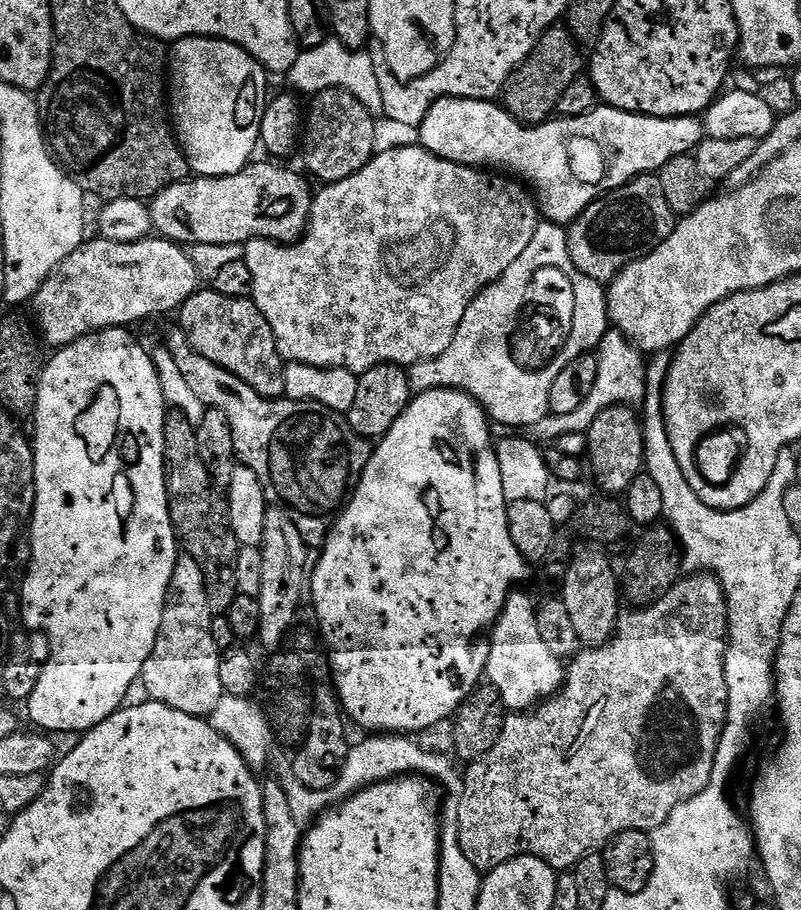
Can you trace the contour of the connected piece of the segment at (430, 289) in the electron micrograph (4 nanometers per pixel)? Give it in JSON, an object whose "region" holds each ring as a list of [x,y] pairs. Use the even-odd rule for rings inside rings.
{"region":[[[422,147],[399,148],[373,156],[358,174],[343,179],[342,182],[325,185],[313,197],[311,217],[308,219],[308,230],[294,244],[278,244],[275,240],[249,240],[244,245],[244,260],[250,266],[250,275],[254,277],[251,299],[255,300],[258,310],[270,322],[274,338],[281,356],[285,361],[309,364],[318,368],[348,368],[359,374],[379,364],[398,364],[411,366],[421,364],[424,360],[433,360],[454,342],[466,310],[478,298],[478,294],[490,287],[522,255],[522,250],[530,246],[536,227],[542,222],[540,209],[533,193],[523,183],[504,174],[493,174],[488,170],[467,168],[454,162],[439,160]]]}

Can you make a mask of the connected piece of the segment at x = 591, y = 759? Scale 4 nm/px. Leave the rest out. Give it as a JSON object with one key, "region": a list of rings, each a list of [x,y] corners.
{"region":[[[697,572],[695,574],[685,575],[673,588],[670,594],[666,594],[649,608],[638,608],[628,610],[620,617],[620,621],[616,624],[616,634],[608,643],[601,648],[585,647],[571,661],[570,667],[567,669],[564,678],[564,687],[556,693],[551,700],[545,700],[539,706],[523,713],[508,714],[504,717],[504,725],[502,726],[502,734],[498,734],[498,742],[494,742],[492,749],[486,753],[480,760],[471,761],[467,765],[468,773],[464,776],[464,793],[460,796],[460,804],[455,805],[456,818],[455,823],[458,826],[458,834],[460,835],[460,845],[462,846],[462,854],[466,854],[466,858],[470,858],[473,864],[481,874],[493,872],[498,866],[502,866],[506,862],[510,862],[519,856],[530,855],[538,858],[542,862],[546,862],[552,868],[557,870],[572,870],[576,864],[588,853],[595,853],[597,850],[603,849],[604,845],[612,840],[618,834],[622,834],[626,830],[638,830],[639,832],[647,832],[649,834],[655,832],[658,826],[662,826],[666,822],[666,818],[670,818],[670,814],[674,814],[674,810],[682,802],[690,802],[690,798],[694,798],[698,794],[702,794],[702,790],[706,790],[706,786],[712,777],[714,770],[714,762],[716,761],[716,751],[718,750],[718,742],[720,735],[724,733],[724,725],[728,723],[728,691],[726,690],[726,670],[724,669],[724,659],[726,658],[726,650],[728,649],[728,599],[724,593],[724,587],[720,584],[720,579],[715,574],[706,572]]]}

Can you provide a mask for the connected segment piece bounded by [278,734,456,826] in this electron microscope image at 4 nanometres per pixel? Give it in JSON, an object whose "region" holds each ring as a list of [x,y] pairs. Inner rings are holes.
{"region":[[[372,734],[364,739],[368,740],[362,741],[361,744],[353,743],[349,747],[346,762],[340,767],[338,782],[326,792],[315,792],[302,786],[302,782],[298,782],[291,767],[284,766],[284,769],[278,773],[280,785],[286,790],[286,798],[290,800],[290,810],[296,813],[296,821],[301,826],[311,825],[314,818],[319,817],[329,806],[335,806],[347,800],[369,784],[379,784],[393,778],[408,778],[413,774],[420,778],[431,778],[433,781],[452,780],[456,776],[451,762],[446,757],[439,756],[438,753],[431,752],[420,744],[415,744],[412,741],[415,739],[407,735]]]}

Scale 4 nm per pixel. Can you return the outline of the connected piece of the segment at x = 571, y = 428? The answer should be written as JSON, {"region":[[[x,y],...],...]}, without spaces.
{"region":[[[608,330],[604,337],[599,337],[598,347],[594,355],[598,358],[598,378],[594,382],[594,390],[590,390],[590,398],[574,410],[574,414],[555,416],[549,419],[546,429],[552,438],[559,438],[564,432],[587,433],[588,428],[607,408],[621,406],[640,406],[644,403],[644,395],[648,393],[648,364],[645,353],[633,346],[620,332]]]}

